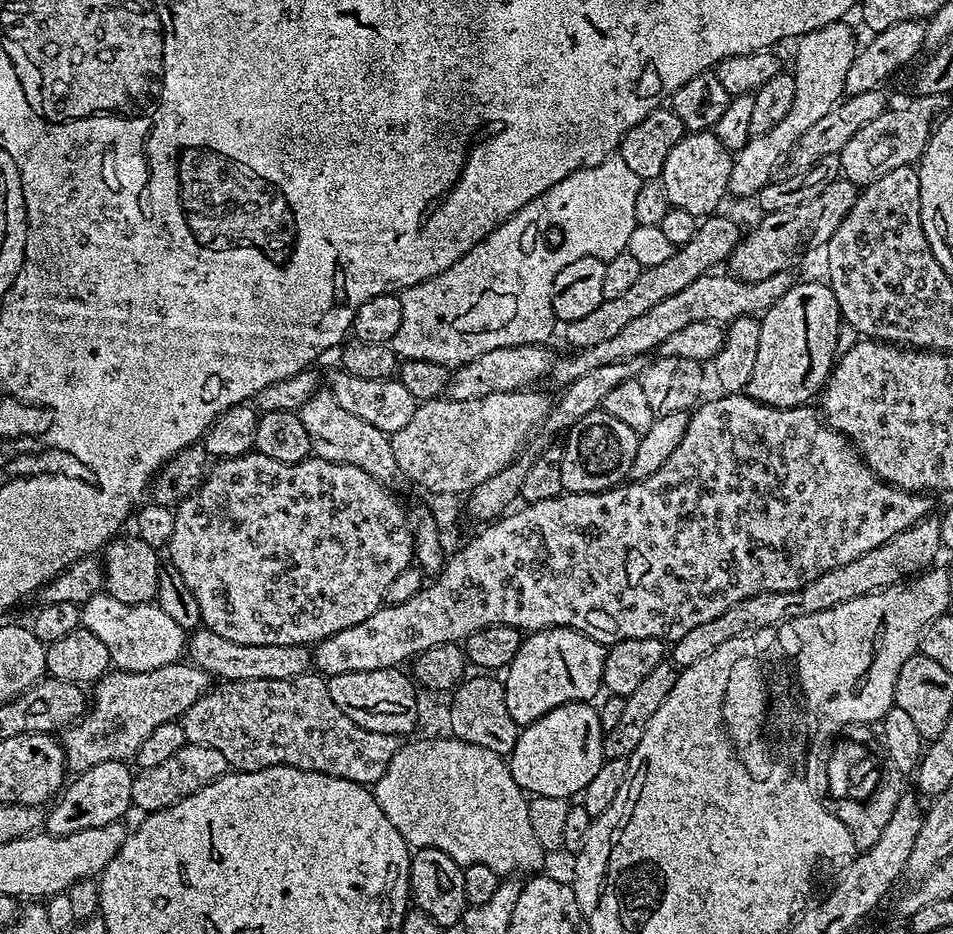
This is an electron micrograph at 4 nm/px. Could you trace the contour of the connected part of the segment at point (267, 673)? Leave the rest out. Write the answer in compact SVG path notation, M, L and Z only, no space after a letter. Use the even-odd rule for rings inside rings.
M199 627L187 637L186 656L197 668L207 672L209 677L220 676L225 680L277 680L303 676L313 667L314 656L305 645L254 646L234 642L231 635L216 632L212 628Z

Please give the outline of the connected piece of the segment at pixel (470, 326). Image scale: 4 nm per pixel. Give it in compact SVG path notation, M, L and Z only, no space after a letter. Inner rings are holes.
M618 154L607 156L598 166L580 168L562 178L550 190L535 196L508 220L500 223L484 240L480 240L454 266L442 270L429 280L405 288L402 302L402 326L398 330L398 352L401 357L429 360L459 366L502 346L549 343L552 336L552 287L558 270L578 262L578 258L597 256L602 261L614 258L627 249L630 234L636 229L634 198L638 198L641 180Z

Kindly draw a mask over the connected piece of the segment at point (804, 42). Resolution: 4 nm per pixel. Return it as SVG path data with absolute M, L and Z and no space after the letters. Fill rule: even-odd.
M835 20L833 24L822 26L818 30L808 32L806 35L799 37L798 50L794 57L794 75L796 77L796 85L794 86L794 103L790 106L790 111L786 114L786 118L782 118L782 122L778 122L778 126L774 126L774 130L770 130L766 134L752 135L746 142L746 146L742 146L735 152L732 158L732 169L730 170L730 182L728 183L729 193L736 196L752 196L755 197L760 189L768 185L768 181L773 179L776 167L780 164L780 159L787 157L797 142L802 138L802 134L806 134L814 126L814 122L826 118L826 114L830 114L830 110L841 103L842 97L845 95L844 87L846 86L846 74L850 71L850 62L854 62L858 51L858 43L856 44L856 36L852 33L852 28L848 22L844 20Z

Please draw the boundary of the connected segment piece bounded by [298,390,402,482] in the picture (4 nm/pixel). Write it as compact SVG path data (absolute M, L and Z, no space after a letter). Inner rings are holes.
M317 390L304 405L299 408L298 415L302 426L306 426L306 434L312 439L312 452L324 460L338 461L340 464L354 464L366 470L375 480L401 479L402 473L391 450L389 433L370 426L358 413L350 411L339 395Z

